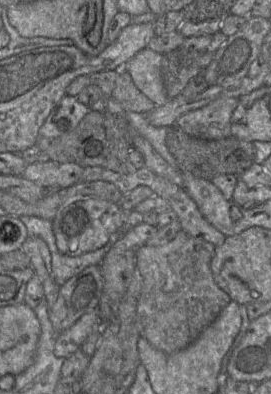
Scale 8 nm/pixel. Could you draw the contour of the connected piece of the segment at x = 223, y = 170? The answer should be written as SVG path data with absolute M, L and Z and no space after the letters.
M173 125L168 127L166 145L176 159L180 172L188 172L197 178L208 181L221 174L241 176L254 163L253 143L231 136L218 140L199 139L186 134L179 127Z

